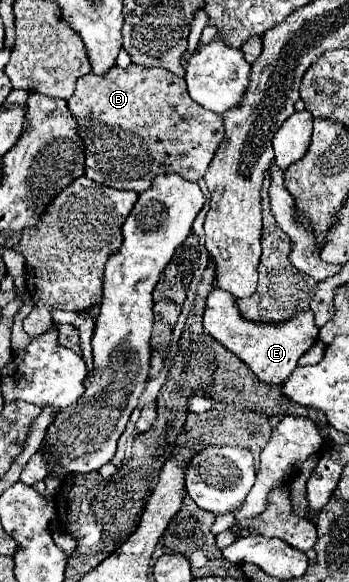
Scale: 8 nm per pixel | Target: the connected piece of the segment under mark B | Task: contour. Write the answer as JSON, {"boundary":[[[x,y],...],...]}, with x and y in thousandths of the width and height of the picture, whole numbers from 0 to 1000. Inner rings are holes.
{"boundary":[[[372,110],[367,117],[321,113],[304,127],[246,127],[218,141],[218,155],[195,172],[195,189],[223,210],[229,237],[246,265],[246,302],[281,316],[332,326],[413,330],[453,299],[516,299],[533,309],[567,313],[596,292],[613,261],[642,237],[636,199],[585,189],[562,179],[533,155],[533,141],[470,117],[413,117]]]}

